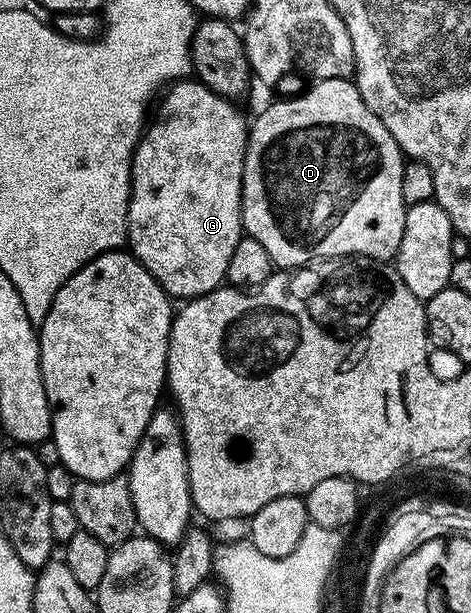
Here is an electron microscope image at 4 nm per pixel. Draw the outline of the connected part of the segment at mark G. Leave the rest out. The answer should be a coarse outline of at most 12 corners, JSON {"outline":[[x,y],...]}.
{"outline":[[197,79],[134,148],[129,252],[171,299],[226,281],[248,121]]}

